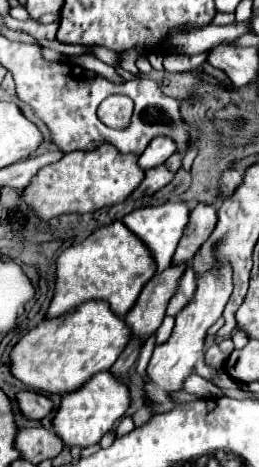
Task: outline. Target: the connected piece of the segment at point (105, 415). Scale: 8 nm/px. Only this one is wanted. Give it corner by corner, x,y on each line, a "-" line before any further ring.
103,371
103,375
95,375
95,379
87,383
87,387
81,387
71,395
63,395
61,405
51,421
53,431
65,443
65,447
85,449
89,445
99,443
99,439
115,427
115,421
127,411
127,407
129,407
127,385
117,377
113,377
109,371

